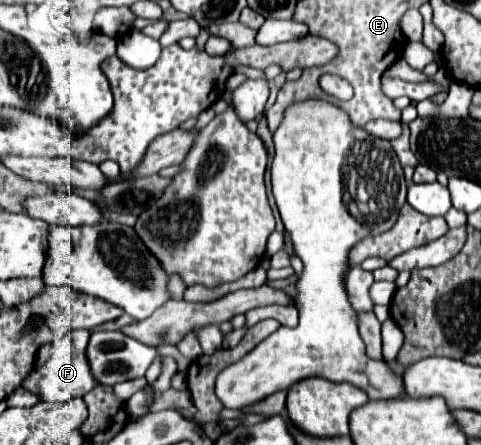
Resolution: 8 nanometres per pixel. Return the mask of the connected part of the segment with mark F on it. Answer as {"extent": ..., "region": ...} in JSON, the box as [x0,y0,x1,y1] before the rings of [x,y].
{"extent":[21,330,97,402],"region":[[[72,330],[53,346],[49,360],[31,370],[29,376],[21,382],[21,388],[35,394],[41,402],[67,402],[75,396],[85,396],[89,390],[97,386],[95,378],[89,374],[89,362],[85,358],[85,346],[89,342],[89,330]]]}

